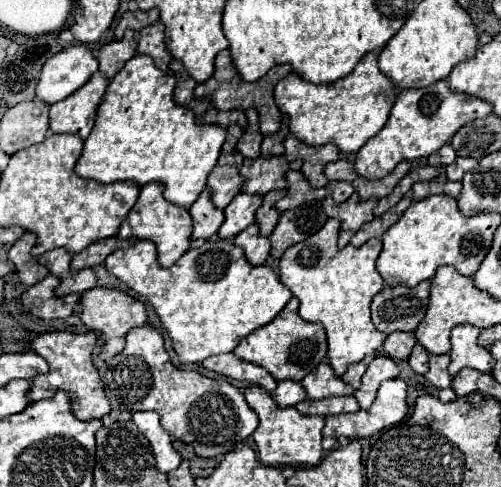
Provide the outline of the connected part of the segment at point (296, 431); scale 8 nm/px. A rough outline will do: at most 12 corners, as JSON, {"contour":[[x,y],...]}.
{"contour":[[260,387],[244,397],[264,465],[318,465],[324,417],[280,409]]}

